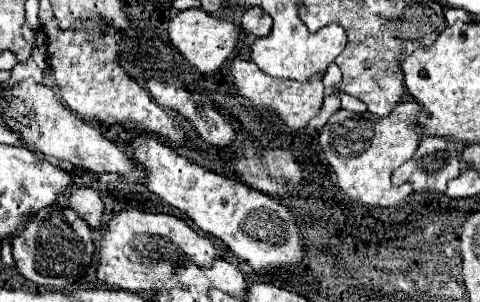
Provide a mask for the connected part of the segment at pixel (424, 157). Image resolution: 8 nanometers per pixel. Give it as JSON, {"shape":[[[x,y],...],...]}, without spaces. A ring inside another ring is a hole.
{"shape":[[[422,138],[414,156],[404,162],[398,170],[392,174],[392,186],[400,184],[412,184],[414,192],[426,192],[426,194],[442,194],[446,190],[448,180],[456,178],[460,174],[460,146],[456,142],[444,142],[444,138]]]}

